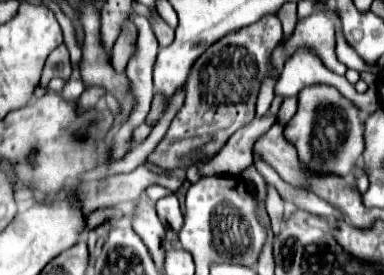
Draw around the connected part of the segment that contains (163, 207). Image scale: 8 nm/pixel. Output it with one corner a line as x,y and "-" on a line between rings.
170,194
166,198
160,198
156,202
156,212
158,212
158,218
162,220
162,224
166,228
170,228
170,232
172,232
172,248
178,246
178,232
180,232
180,228
184,224
178,198
174,194

